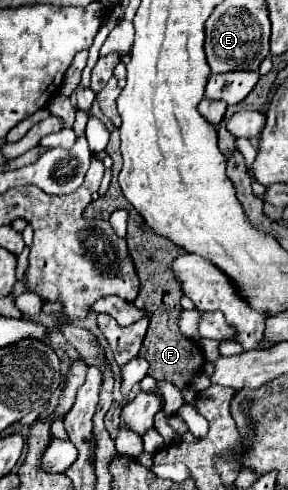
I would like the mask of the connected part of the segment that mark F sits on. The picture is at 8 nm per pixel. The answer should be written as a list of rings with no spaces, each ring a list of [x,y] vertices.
[[[109,192],[105,196],[101,196],[99,200],[91,202],[85,212],[83,218],[103,218],[109,220],[111,212],[115,208],[125,208],[129,212],[129,220],[127,220],[127,248],[129,254],[133,258],[137,276],[141,280],[141,292],[135,300],[135,306],[141,310],[149,312],[149,330],[147,336],[143,340],[143,346],[139,350],[139,358],[145,358],[149,362],[149,376],[153,376],[155,380],[165,380],[171,382],[175,388],[183,388],[187,384],[191,384],[193,372],[201,372],[205,356],[201,352],[201,346],[187,336],[183,336],[179,332],[179,314],[181,314],[181,286],[179,282],[173,278],[169,264],[173,262],[173,258],[179,256],[179,252],[183,254],[185,250],[181,250],[179,246],[175,246],[173,242],[169,242],[167,238],[161,238],[157,234],[153,234],[145,224],[143,218],[135,212],[135,208],[121,196],[121,192]]]

